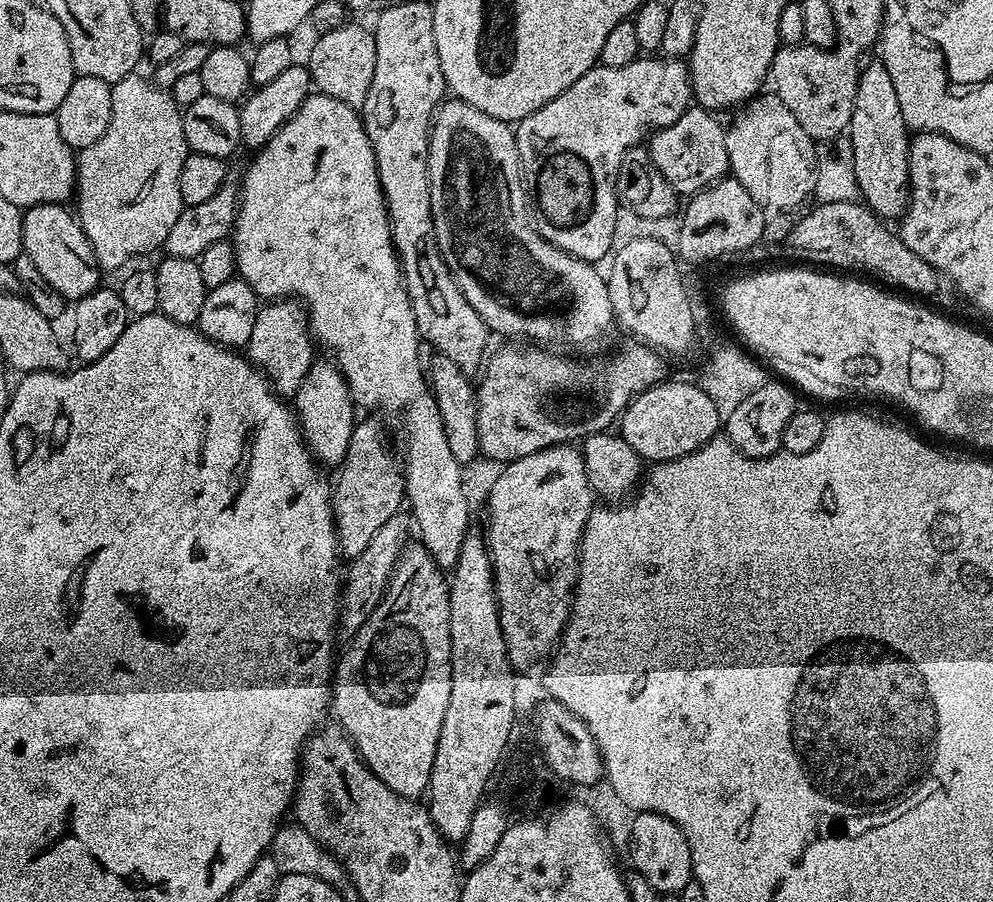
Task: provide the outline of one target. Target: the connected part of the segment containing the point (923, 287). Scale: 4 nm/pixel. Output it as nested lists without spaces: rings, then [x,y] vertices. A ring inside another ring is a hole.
[[[851,200],[817,203],[815,207],[792,230],[790,228],[786,240],[798,251],[805,252],[810,259],[817,260],[820,263],[817,265],[828,270],[843,270],[848,274],[863,274],[889,289],[916,298],[932,296],[939,290],[942,283],[940,273],[928,262],[922,262],[922,258],[918,258],[918,254],[914,254],[914,250],[910,250],[910,246],[906,246],[906,242],[902,242],[902,238],[893,229],[891,232],[884,225],[887,223],[871,212],[867,204]]]

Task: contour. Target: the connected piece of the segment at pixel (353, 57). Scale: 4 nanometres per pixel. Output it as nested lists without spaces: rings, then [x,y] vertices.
[[[346,22],[338,26],[338,30],[330,30],[329,33],[320,35],[307,64],[308,72],[312,75],[313,89],[319,95],[338,98],[338,102],[346,102],[350,107],[359,109],[366,102],[366,94],[370,94],[370,82],[374,82],[375,53],[372,28],[368,26],[363,28],[360,24]]]

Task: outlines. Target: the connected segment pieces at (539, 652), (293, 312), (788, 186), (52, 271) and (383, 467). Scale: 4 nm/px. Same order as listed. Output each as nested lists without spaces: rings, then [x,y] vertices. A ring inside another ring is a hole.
[[[571,443],[555,444],[552,448],[543,448],[540,452],[530,454],[526,458],[507,461],[504,468],[496,476],[496,481],[492,484],[492,489],[488,492],[488,532],[486,539],[488,542],[488,551],[492,553],[492,578],[495,581],[496,605],[500,611],[500,625],[504,641],[508,647],[508,660],[513,669],[528,668],[531,664],[536,664],[540,659],[551,657],[558,641],[564,635],[564,628],[568,624],[568,618],[572,611],[571,599],[576,587],[576,577],[580,567],[580,539],[584,536],[584,527],[588,521],[588,516],[592,513],[594,507],[594,493],[592,487],[588,484],[588,475],[584,458],[579,447]]]
[[[295,299],[268,302],[257,311],[254,334],[246,345],[246,359],[268,378],[281,397],[295,397],[302,378],[311,370],[314,337],[308,327],[308,313]]]
[[[775,92],[766,93],[747,101],[725,129],[729,171],[761,208],[790,210],[815,193],[816,142]]]
[[[39,204],[23,213],[23,255],[34,261],[38,274],[46,278],[53,292],[63,296],[65,301],[75,302],[101,287],[102,269],[79,219],[66,209],[64,204]]]
[[[361,419],[350,434],[344,460],[338,466],[340,473],[332,488],[332,520],[336,524],[336,542],[341,557],[355,558],[362,554],[377,530],[401,511],[406,500],[404,474],[394,452],[393,456],[384,441],[383,426],[376,420]]]

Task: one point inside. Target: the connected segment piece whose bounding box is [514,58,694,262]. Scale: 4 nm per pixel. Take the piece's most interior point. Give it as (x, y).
(569, 151)

